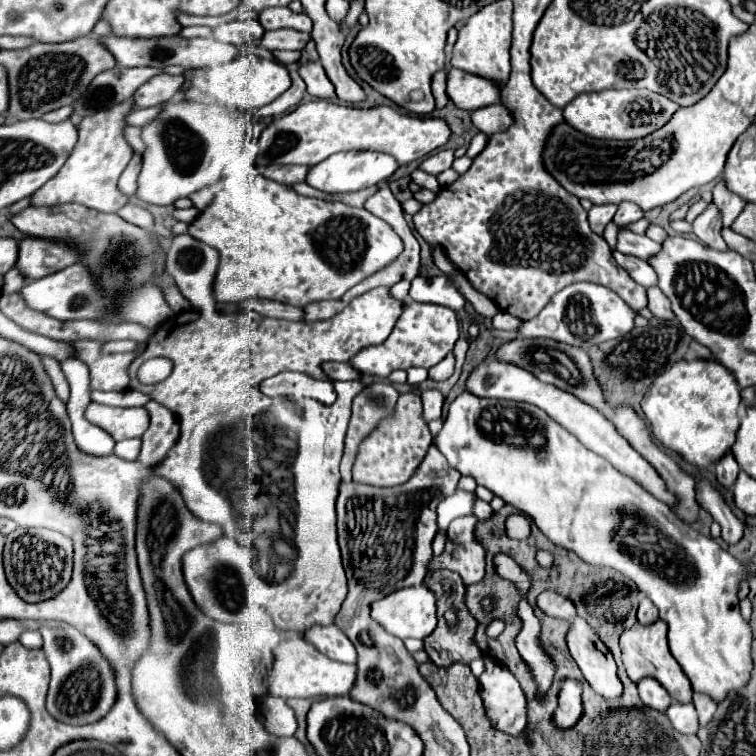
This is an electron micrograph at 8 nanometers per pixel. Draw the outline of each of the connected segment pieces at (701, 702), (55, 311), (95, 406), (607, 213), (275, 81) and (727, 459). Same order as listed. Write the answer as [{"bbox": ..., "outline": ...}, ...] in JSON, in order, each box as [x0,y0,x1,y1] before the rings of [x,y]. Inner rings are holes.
[{"bbox":[693,693,717,725],"outline":[[[695,693],[695,695],[693,695],[693,705],[695,705],[697,713],[699,713],[699,723],[701,723],[701,725],[707,725],[707,723],[711,721],[715,709],[717,709],[717,703],[715,703],[709,695],[699,695],[699,693]]]},{"bbox":[21,263,105,321],"outline":[[[79,263],[53,273],[49,277],[43,277],[39,281],[31,281],[23,287],[21,291],[23,301],[27,303],[27,307],[41,311],[49,317],[55,317],[59,321],[69,321],[69,319],[95,319],[103,307],[105,307],[105,299],[103,295],[99,295],[99,291],[95,291],[95,281],[91,279],[91,273],[87,271],[87,267],[79,267]]]},{"bbox":[85,403,149,441],"outline":[[[89,403],[85,411],[85,419],[105,429],[115,441],[141,437],[149,427],[149,415],[143,407],[119,409],[119,407],[105,407],[99,403]]]},{"bbox":[589,205,617,235],"outline":[[[593,205],[589,211],[589,225],[595,233],[603,235],[607,223],[613,221],[613,215],[617,211],[617,205]]]},{"bbox":[205,53,291,111],"outline":[[[251,53],[251,55],[239,57],[231,63],[209,69],[205,93],[211,95],[219,105],[225,105],[231,109],[241,109],[241,111],[257,111],[259,107],[271,103],[283,91],[287,91],[289,85],[291,85],[291,79],[289,79],[289,71],[285,65],[271,61],[271,59],[257,57]]]},{"bbox":[715,453,739,487],"outline":[[[727,453],[717,465],[715,465],[715,475],[721,487],[731,487],[739,475],[739,465],[735,463],[735,457]]]}]

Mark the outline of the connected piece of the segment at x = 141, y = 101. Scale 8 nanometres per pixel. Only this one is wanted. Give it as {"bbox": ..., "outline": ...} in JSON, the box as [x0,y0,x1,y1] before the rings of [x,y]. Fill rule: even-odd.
{"bbox":[133,75,183,109],"outline":[[[155,75],[153,79],[149,79],[147,83],[143,83],[135,95],[133,95],[133,105],[137,109],[143,107],[153,107],[159,103],[165,103],[167,99],[173,99],[177,95],[177,91],[183,85],[183,77],[175,77],[175,75]]]}

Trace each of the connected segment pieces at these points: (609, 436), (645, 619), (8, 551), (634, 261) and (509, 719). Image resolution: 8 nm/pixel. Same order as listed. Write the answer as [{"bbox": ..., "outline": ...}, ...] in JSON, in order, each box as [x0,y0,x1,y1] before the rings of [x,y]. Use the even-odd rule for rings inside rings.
[{"bbox":[465,359,677,507],"outline":[[[499,359],[481,361],[467,377],[465,389],[479,397],[525,401],[525,403],[545,409],[549,417],[553,417],[559,425],[563,425],[569,433],[573,433],[587,449],[607,457],[607,461],[611,461],[625,475],[631,475],[637,483],[641,483],[647,491],[651,491],[651,495],[665,501],[669,507],[673,507],[673,503],[677,501],[675,495],[665,489],[663,479],[657,475],[657,471],[647,461],[643,461],[643,457],[627,443],[627,439],[623,439],[623,435],[619,435],[619,431],[615,431],[615,425],[607,423],[607,419],[603,419],[603,415],[599,415],[599,411],[595,411],[595,407],[583,403],[579,397],[575,397],[567,391],[561,391],[559,387],[539,383],[539,379],[535,379],[535,375],[531,375],[529,371],[523,371],[521,367],[515,367],[513,363],[499,363]]]},{"bbox":[637,601,659,625],"outline":[[[645,601],[639,605],[639,611],[637,611],[637,621],[641,625],[649,625],[649,623],[655,623],[659,619],[657,615],[657,607],[651,603],[651,601]]]},{"bbox":[3,527,73,603],"outline":[[[17,527],[11,535],[7,535],[3,565],[5,565],[5,575],[9,579],[9,585],[23,601],[37,603],[37,601],[51,599],[71,579],[71,569],[73,569],[71,539],[49,529]]]},{"bbox":[613,251,657,287],"outline":[[[619,251],[613,253],[615,255],[615,261],[619,267],[623,267],[631,279],[643,287],[655,287],[657,285],[657,275],[655,275],[655,269],[643,261],[643,259],[637,259],[637,257],[631,257],[631,255],[623,255]]]},{"bbox":[479,657,527,735],"outline":[[[483,657],[483,663],[485,671],[479,677],[479,683],[489,721],[503,733],[519,735],[527,723],[525,695],[517,679],[503,663],[499,663],[499,659]]]}]

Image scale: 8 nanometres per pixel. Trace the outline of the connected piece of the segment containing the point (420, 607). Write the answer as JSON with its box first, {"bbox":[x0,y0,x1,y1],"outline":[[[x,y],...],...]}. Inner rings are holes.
{"bbox":[371,585,437,639],"outline":[[[417,585],[417,587],[407,587],[407,589],[399,589],[379,601],[375,601],[371,605],[371,617],[383,627],[387,629],[391,635],[399,637],[399,639],[425,639],[427,635],[433,633],[435,625],[437,625],[437,617],[435,617],[435,597],[433,593],[425,587],[425,585]]]}

